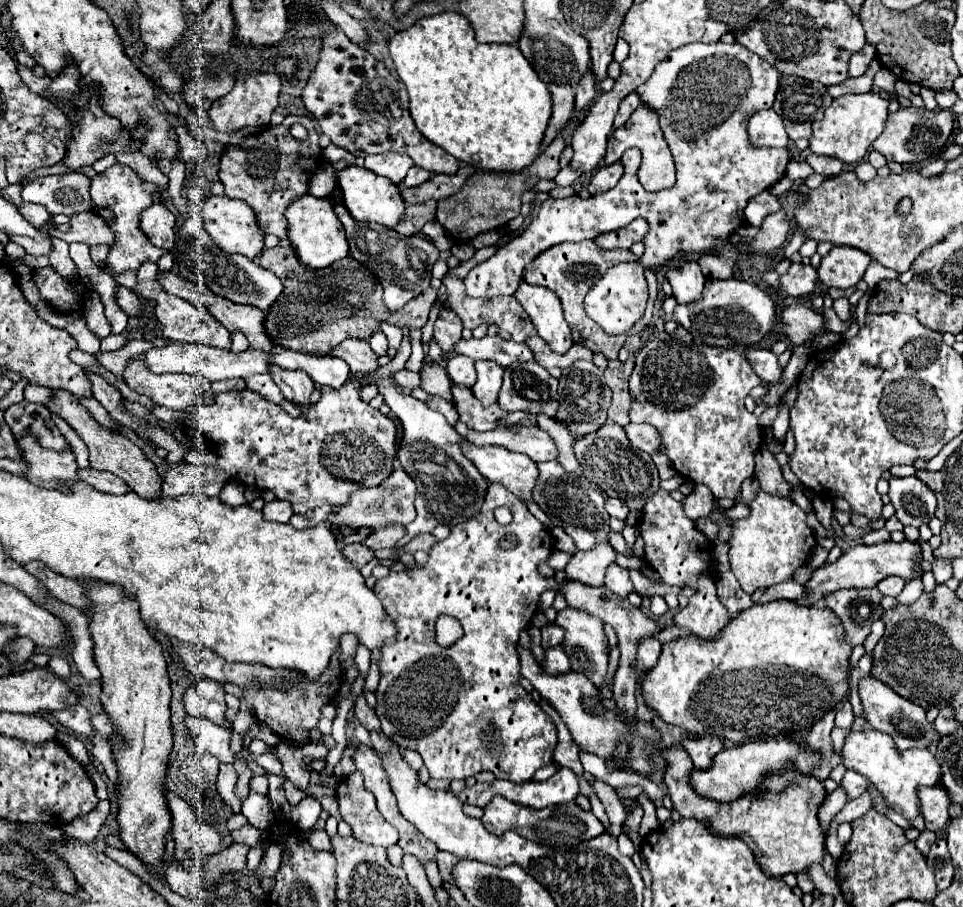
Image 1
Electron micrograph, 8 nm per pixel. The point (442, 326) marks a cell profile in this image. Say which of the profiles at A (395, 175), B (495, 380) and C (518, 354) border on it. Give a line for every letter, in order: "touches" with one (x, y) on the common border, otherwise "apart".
A: apart
B: apart
C: touches (453, 345)

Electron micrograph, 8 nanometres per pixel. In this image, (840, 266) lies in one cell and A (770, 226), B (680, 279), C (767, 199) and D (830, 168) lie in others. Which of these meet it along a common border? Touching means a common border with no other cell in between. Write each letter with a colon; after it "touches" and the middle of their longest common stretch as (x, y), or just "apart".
A: apart
B: apart
C: apart
D: apart

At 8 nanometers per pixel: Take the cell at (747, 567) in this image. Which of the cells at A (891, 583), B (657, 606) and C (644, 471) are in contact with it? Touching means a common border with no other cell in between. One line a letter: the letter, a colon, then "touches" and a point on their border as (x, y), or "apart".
A: apart
B: apart
C: apart

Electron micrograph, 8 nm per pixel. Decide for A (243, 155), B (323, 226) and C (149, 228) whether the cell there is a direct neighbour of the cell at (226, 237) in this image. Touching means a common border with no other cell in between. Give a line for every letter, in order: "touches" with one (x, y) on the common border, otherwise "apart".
A: touches (250, 208)
B: apart
C: apart

